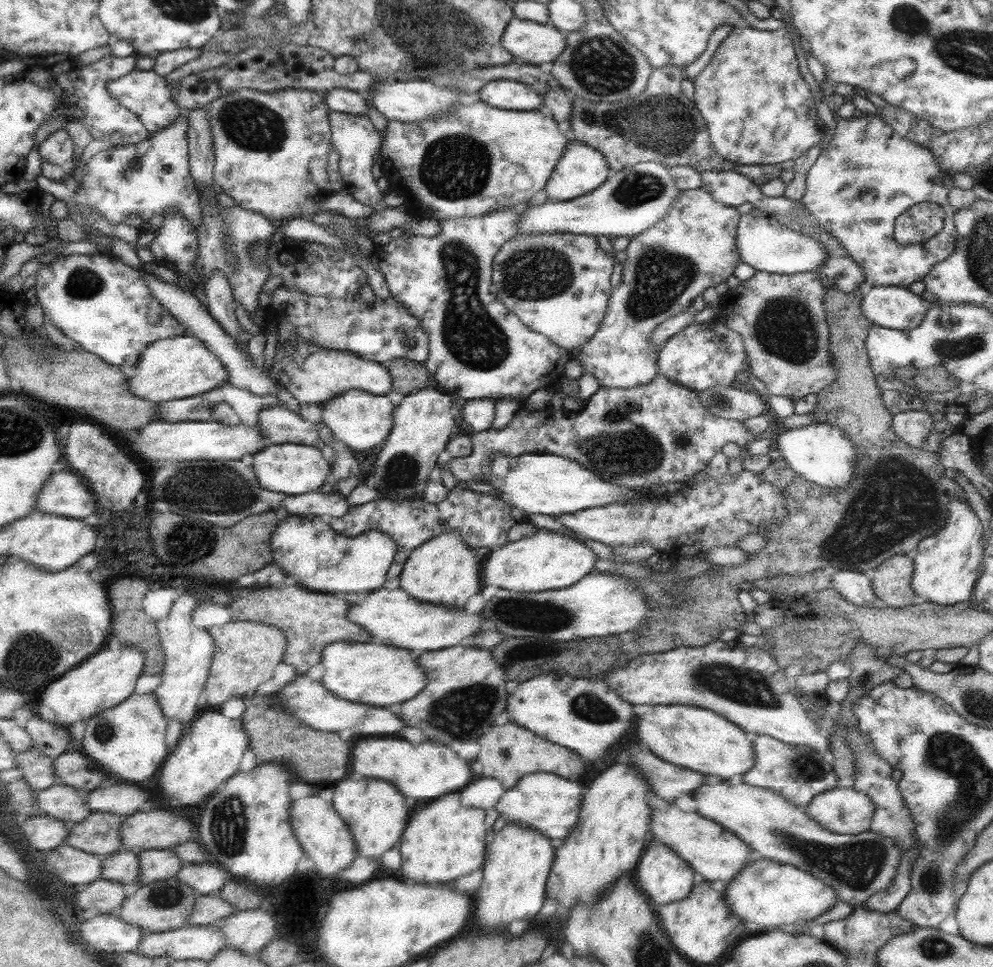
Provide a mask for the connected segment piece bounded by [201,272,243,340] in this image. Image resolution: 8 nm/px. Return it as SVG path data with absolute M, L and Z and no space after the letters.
M213 272L213 276L207 278L205 284L201 284L201 298L203 298L203 304L207 306L207 312L219 324L219 328L235 340L237 334L243 330L239 328L237 318L233 314L235 300L233 300L233 292L231 292L231 286L227 284L225 274Z

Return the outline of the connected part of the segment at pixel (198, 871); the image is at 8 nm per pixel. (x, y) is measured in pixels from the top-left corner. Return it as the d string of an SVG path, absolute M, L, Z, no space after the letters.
M187 864L181 866L181 870L175 874L177 882L183 882L185 886L193 888L193 892L197 892L199 896L211 896L217 894L221 890L221 886L231 880L231 876L227 876L225 870L221 870L215 864Z

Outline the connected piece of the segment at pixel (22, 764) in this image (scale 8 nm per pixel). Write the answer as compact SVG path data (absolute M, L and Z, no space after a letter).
M27 750L15 754L15 766L21 772L25 784L33 792L41 792L53 784L57 784L57 776L53 772L53 760L49 756L39 754L37 750Z

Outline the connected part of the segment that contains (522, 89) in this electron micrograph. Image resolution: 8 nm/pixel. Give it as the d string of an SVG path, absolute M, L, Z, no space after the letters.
M491 80L479 90L479 102L499 110L537 112L541 108L541 94L513 80Z

